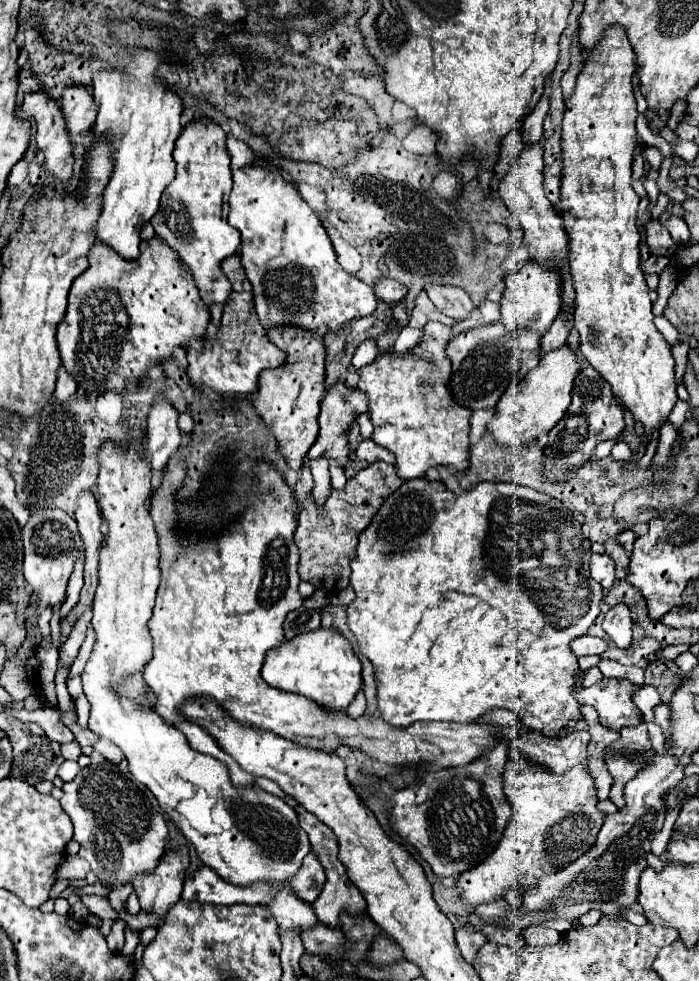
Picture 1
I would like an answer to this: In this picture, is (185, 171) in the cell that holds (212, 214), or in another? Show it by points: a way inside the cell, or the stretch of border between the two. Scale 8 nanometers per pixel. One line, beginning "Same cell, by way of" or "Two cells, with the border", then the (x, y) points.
Same cell, by way of (189, 197)

